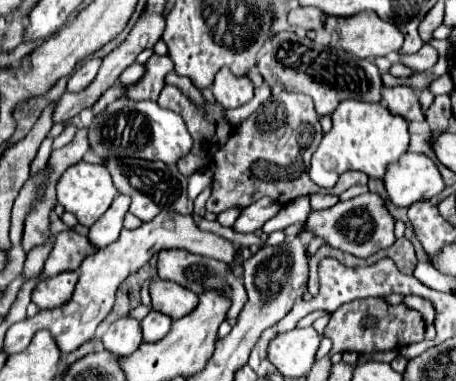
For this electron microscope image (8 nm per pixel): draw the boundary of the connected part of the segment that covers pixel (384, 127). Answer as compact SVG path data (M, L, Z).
M343 100L333 112L333 128L327 132L313 154L309 176L315 184L323 188L331 188L337 178L347 170L361 170L369 178L383 180L387 172L387 164L399 160L401 154L407 152L409 132L407 120L395 116L387 110L385 104L369 104L359 100Z

